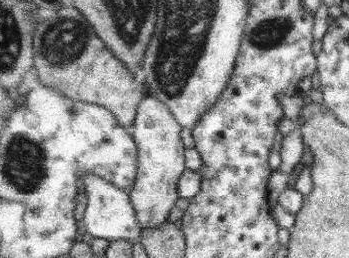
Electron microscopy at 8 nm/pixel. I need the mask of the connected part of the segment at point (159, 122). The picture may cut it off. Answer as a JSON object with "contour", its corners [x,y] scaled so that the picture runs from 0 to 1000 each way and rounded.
{"contour":[[[430,364],[407,395],[378,508],[398,554],[398,690],[370,752],[410,891],[438,888],[473,872],[479,829],[507,775],[513,682],[533,667],[533,605],[524,605],[533,581],[519,550],[519,484],[479,399]]]}

